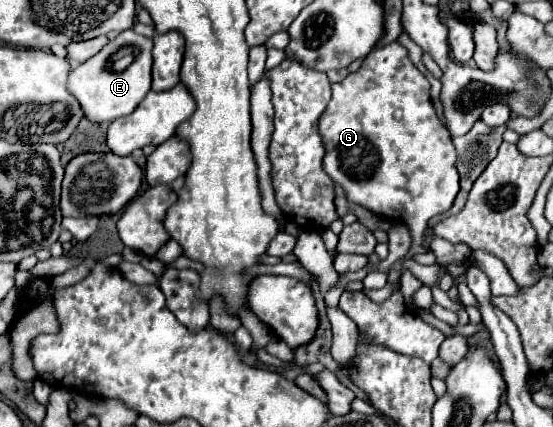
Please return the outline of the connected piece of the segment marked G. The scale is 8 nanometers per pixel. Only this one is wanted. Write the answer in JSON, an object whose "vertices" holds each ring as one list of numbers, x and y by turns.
{"vertices":[[393,41,375,47,363,61,361,69,349,73,341,83,333,85,333,97,319,119,319,131,325,143,325,173,343,187,347,199,381,217,405,223,411,229,411,245,423,247,427,221,449,211,459,191,459,173,455,169,457,153,449,131,439,121,429,101,429,81,415,69,407,57,407,49]]}

